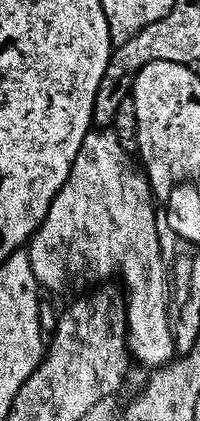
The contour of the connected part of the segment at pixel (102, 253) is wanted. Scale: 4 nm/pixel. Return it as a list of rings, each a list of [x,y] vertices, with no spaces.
[[[98,127],[80,143],[64,187],[28,242],[30,269],[43,290],[82,291],[109,282],[113,273],[122,276],[130,288],[125,294],[126,343],[131,358],[149,367],[164,365],[175,356],[166,306],[169,285],[158,242],[160,221],[154,218],[153,203],[150,182],[139,162],[120,147],[113,128]]]

